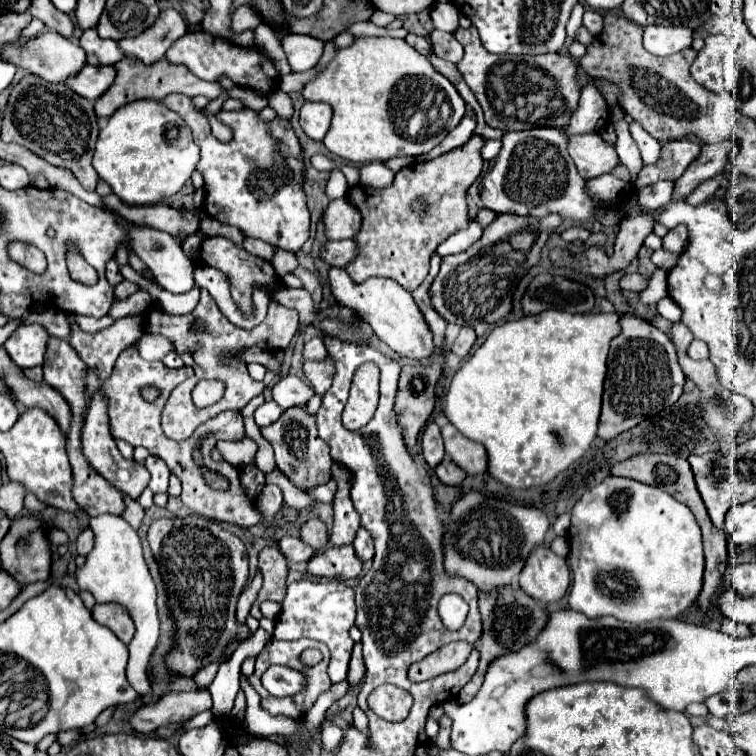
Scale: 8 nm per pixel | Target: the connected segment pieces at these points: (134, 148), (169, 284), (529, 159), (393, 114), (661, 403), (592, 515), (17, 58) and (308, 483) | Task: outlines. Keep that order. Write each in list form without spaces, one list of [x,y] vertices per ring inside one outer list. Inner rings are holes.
[[[137,99],[119,107],[109,117],[107,127],[101,129],[93,155],[93,167],[99,173],[99,177],[127,205],[157,205],[159,201],[169,199],[191,179],[193,171],[197,169],[197,163],[199,147],[193,143],[191,127],[185,125],[179,113],[167,109],[161,101],[155,99]]]
[[[135,225],[131,231],[131,249],[139,255],[139,259],[149,267],[149,271],[153,273],[155,281],[169,293],[187,293],[195,287],[195,281],[193,281],[193,263],[185,257],[183,249],[179,243],[175,243],[175,239],[169,235],[169,233],[163,233],[163,231],[157,231],[157,229],[151,229],[151,227],[143,227],[143,225]]]
[[[587,83],[581,89],[579,105],[573,111],[567,127],[535,127],[527,131],[507,131],[503,135],[503,149],[483,175],[481,199],[483,205],[495,213],[511,213],[521,217],[547,217],[551,213],[573,221],[591,221],[597,217],[597,207],[587,193],[587,181],[581,179],[577,167],[567,153],[571,135],[599,133],[609,123],[609,105]]]
[[[359,37],[351,47],[339,49],[327,69],[305,85],[303,97],[325,101],[333,107],[333,125],[323,143],[331,153],[357,163],[387,161],[397,155],[423,155],[439,145],[465,115],[465,101],[449,79],[437,73],[417,49],[405,43],[405,39],[391,37]],[[433,85],[441,87],[447,95],[441,107],[445,113],[441,113],[441,119],[433,123],[431,133],[427,131],[427,137],[421,141],[421,133],[417,133],[417,137],[407,135],[407,121],[415,111],[413,99],[419,99],[419,95]]]
[[[621,315],[619,325],[621,333],[611,341],[607,359],[603,409],[597,433],[603,439],[613,439],[639,425],[643,419],[657,415],[663,407],[671,407],[685,385],[685,373],[679,367],[675,345],[667,333],[635,315]]]
[[[607,477],[575,503],[567,539],[567,563],[573,573],[567,595],[569,607],[589,619],[613,615],[635,625],[655,619],[677,619],[701,593],[705,569],[701,529],[683,503],[657,487],[623,477]],[[617,493],[627,497],[623,511],[615,511]],[[615,569],[625,571],[637,585],[635,597],[627,601],[629,605],[619,605],[617,597],[603,595],[597,587],[597,573]]]
[[[43,31],[41,35],[37,35],[29,41],[9,43],[9,45],[1,47],[1,57],[11,61],[17,67],[29,71],[31,75],[37,75],[51,83],[63,83],[63,79],[67,79],[67,75],[73,75],[75,71],[79,71],[79,67],[85,65],[83,49],[77,43],[73,43],[71,39],[65,39],[63,35],[59,35],[57,31]]]
[[[295,405],[291,409],[285,409],[275,423],[261,427],[261,435],[271,443],[275,451],[277,467],[297,487],[313,487],[313,485],[327,483],[331,479],[333,459],[329,457],[327,443],[317,433],[317,417],[307,413],[307,405]]]

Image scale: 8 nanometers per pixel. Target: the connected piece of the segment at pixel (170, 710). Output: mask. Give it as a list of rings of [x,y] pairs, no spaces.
[[[191,689],[191,691],[171,691],[161,701],[139,707],[131,717],[131,725],[135,733],[153,733],[157,727],[185,723],[197,713],[209,711],[211,697],[207,689]]]

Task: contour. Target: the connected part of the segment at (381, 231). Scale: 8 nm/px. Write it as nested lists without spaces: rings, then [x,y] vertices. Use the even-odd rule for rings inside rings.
[[[473,135],[465,145],[437,159],[403,167],[395,175],[391,187],[373,189],[355,185],[353,189],[349,189],[347,199],[363,215],[363,227],[355,237],[355,241],[359,243],[359,259],[353,259],[345,267],[355,283],[361,283],[369,277],[389,277],[403,285],[407,291],[413,291],[427,277],[429,259],[435,253],[435,247],[455,231],[461,231],[469,225],[465,195],[471,183],[481,175],[483,145],[485,139]],[[417,197],[427,199],[425,213],[415,213],[411,209],[411,203]]]

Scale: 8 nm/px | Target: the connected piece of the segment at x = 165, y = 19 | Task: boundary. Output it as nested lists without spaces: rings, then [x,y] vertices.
[[[165,9],[165,11],[161,11],[155,25],[149,27],[147,31],[143,31],[143,35],[121,39],[119,49],[127,57],[135,57],[135,59],[141,59],[145,65],[151,65],[151,63],[163,59],[169,45],[177,37],[185,35],[187,31],[189,31],[189,25],[181,17],[181,13],[175,9]]]

